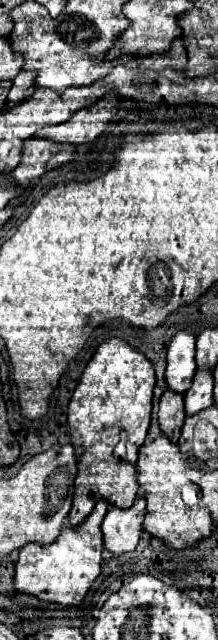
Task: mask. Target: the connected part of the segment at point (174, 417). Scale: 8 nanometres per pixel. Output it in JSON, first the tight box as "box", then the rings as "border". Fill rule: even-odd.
{"box":[159,390,185,444],"border":[[[167,390],[161,396],[159,402],[159,426],[161,432],[175,444],[181,436],[181,428],[183,428],[183,420],[185,420],[185,408],[183,408],[183,396]]]}

